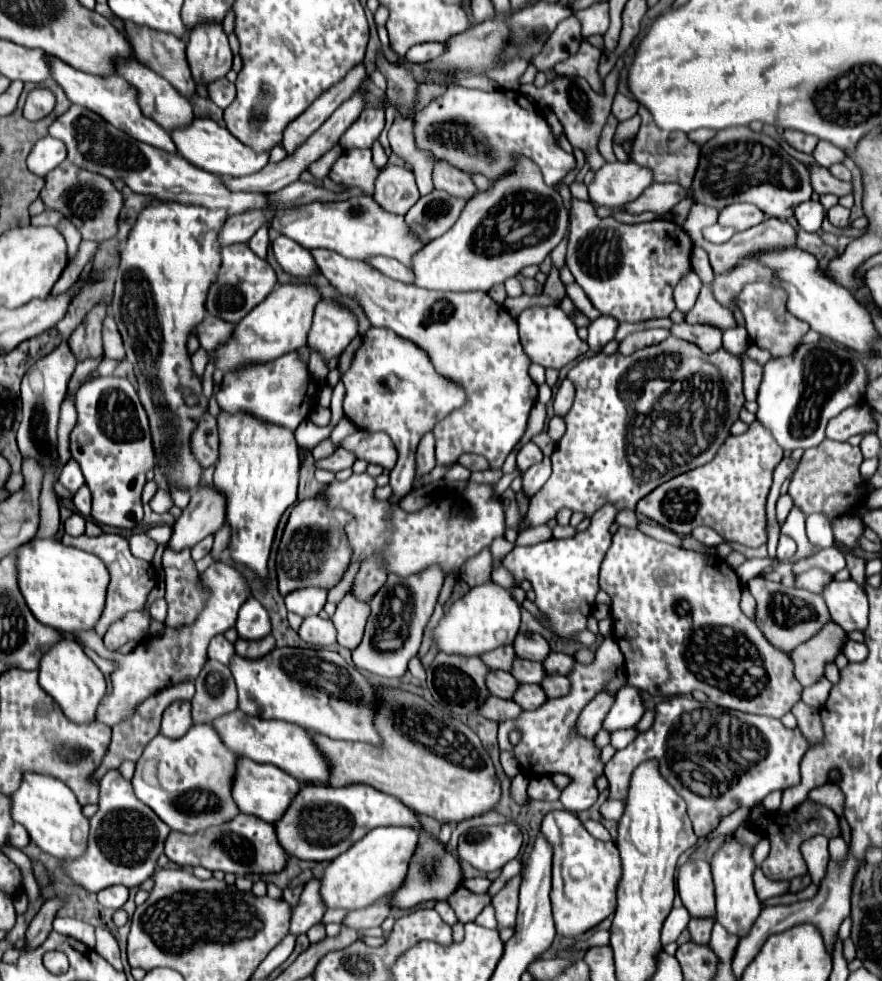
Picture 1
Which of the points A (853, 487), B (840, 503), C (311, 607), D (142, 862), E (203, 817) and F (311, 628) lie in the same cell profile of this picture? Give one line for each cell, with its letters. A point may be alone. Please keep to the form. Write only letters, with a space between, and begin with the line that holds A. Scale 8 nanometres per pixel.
A B
C
D
E
F

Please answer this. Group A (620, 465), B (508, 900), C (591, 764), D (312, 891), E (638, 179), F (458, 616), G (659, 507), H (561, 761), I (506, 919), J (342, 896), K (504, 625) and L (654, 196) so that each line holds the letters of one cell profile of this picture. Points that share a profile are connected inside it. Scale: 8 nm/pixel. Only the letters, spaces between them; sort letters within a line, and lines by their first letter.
A
B I
C H
D
E
F K
G
J
L

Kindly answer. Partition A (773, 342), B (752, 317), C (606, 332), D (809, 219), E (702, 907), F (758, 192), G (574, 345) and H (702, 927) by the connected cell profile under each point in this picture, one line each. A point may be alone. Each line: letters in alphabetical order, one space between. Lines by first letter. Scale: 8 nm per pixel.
A B
C
D
E
F
G
H

